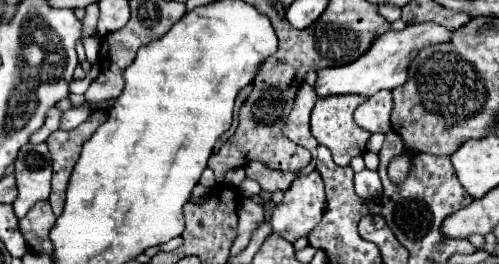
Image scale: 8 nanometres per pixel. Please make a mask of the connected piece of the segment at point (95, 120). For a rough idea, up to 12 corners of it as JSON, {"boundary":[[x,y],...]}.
{"boundary":[[94,112],[78,128],[48,140],[54,176],[50,206],[62,214],[66,184],[88,136],[108,118]]}

